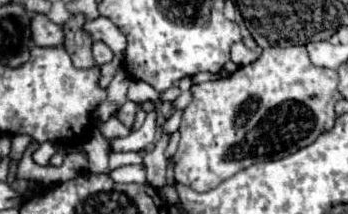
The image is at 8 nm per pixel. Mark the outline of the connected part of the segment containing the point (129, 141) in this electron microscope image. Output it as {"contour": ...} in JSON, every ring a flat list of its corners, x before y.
{"contour":[[150,111,140,129,132,131,128,137,110,140,110,153,142,151,146,145,154,143,154,135,156,135,156,111]]}

